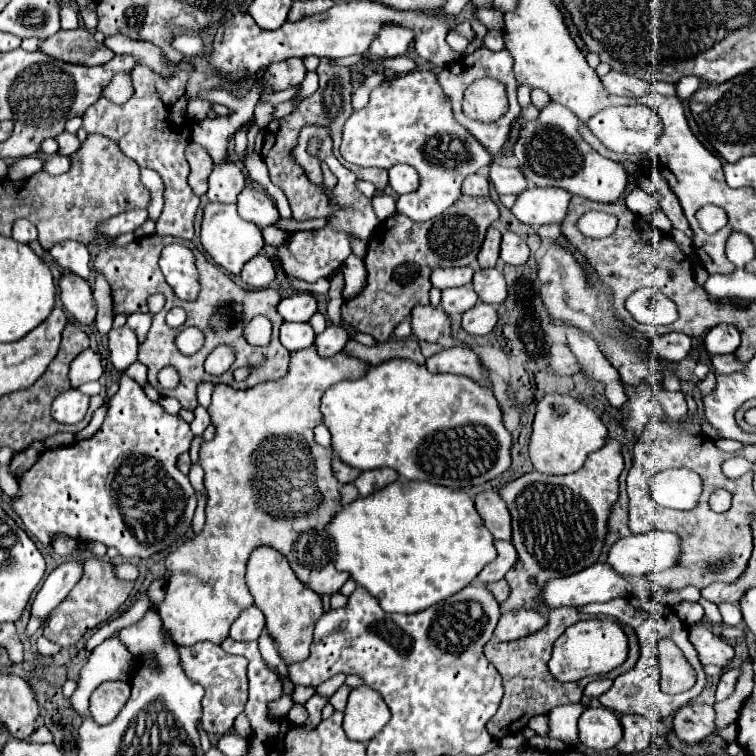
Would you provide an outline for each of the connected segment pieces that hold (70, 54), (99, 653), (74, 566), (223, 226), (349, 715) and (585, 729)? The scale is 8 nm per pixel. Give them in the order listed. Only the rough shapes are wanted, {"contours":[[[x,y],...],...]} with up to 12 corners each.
{"contours":[[[83,26],[57,32],[41,50],[57,60],[99,66],[115,56]],[[111,636],[91,652],[71,696],[79,714],[101,682],[131,680],[135,656]],[[79,558],[57,566],[43,582],[29,614],[41,622],[81,578]],[[207,202],[203,250],[231,274],[261,254],[261,230],[237,204]],[[369,686],[351,690],[343,720],[351,740],[369,742],[391,710]],[[587,708],[579,742],[603,752],[623,738],[609,708]]]}

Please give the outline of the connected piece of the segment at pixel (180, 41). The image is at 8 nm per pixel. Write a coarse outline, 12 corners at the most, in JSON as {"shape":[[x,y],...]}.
{"shape":[[179,36],[173,42],[187,58],[205,54],[199,36]]}

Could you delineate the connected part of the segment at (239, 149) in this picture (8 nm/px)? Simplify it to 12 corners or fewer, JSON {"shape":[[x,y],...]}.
{"shape":[[239,130],[233,136],[235,152],[241,160],[247,156],[247,134]]}

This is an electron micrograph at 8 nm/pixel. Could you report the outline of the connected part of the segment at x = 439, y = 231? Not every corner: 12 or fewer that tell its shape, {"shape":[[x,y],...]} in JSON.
{"shape":[[499,208],[393,214],[369,238],[343,322],[385,342],[429,304],[435,268],[475,264]]}

